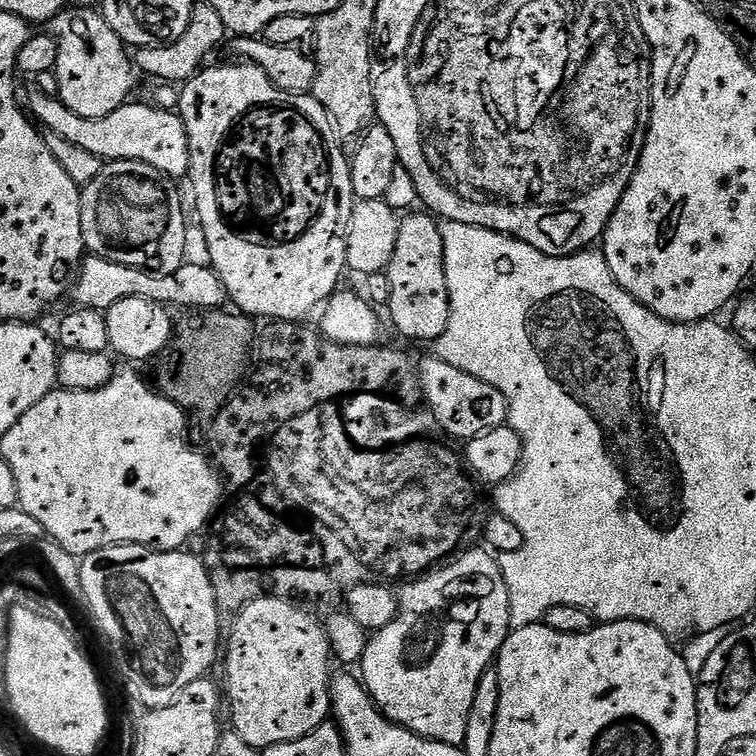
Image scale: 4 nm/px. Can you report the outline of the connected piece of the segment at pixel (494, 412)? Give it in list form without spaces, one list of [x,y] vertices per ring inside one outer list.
[[[435,354],[429,356],[429,360],[419,361],[418,384],[422,389],[422,400],[424,396],[437,426],[446,435],[467,442],[491,428],[503,428],[507,425],[508,403],[502,390],[494,390],[494,386],[450,366]]]

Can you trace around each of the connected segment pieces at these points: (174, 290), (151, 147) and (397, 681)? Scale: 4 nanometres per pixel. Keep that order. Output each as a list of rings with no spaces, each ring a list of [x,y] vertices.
[[[89,255],[81,263],[74,277],[74,287],[70,296],[71,299],[76,299],[75,303],[79,307],[101,310],[106,310],[126,298],[146,298],[173,309],[184,308],[180,310],[216,310],[223,305],[220,303],[225,303],[226,300],[222,282],[216,277],[216,271],[207,263],[185,262],[170,274],[157,274],[146,272],[143,268],[122,266],[118,262],[110,262],[106,258],[94,255]]]
[[[35,90],[29,92],[26,108],[31,119],[41,129],[66,138],[66,142],[74,142],[74,146],[82,146],[82,150],[90,150],[90,154],[98,154],[101,162],[109,160],[146,162],[154,166],[154,170],[163,172],[169,178],[187,177],[190,148],[184,124],[175,111],[161,108],[152,102],[149,104],[129,102],[114,110],[114,114],[106,114],[106,118],[82,118],[55,96],[47,96]]]
[[[461,551],[443,566],[405,583],[405,588],[398,592],[395,618],[369,635],[364,656],[358,665],[362,683],[384,717],[427,740],[463,745],[470,706],[474,706],[474,690],[478,690],[482,674],[493,667],[512,628],[510,598],[502,578],[500,561],[491,551],[485,551]]]

